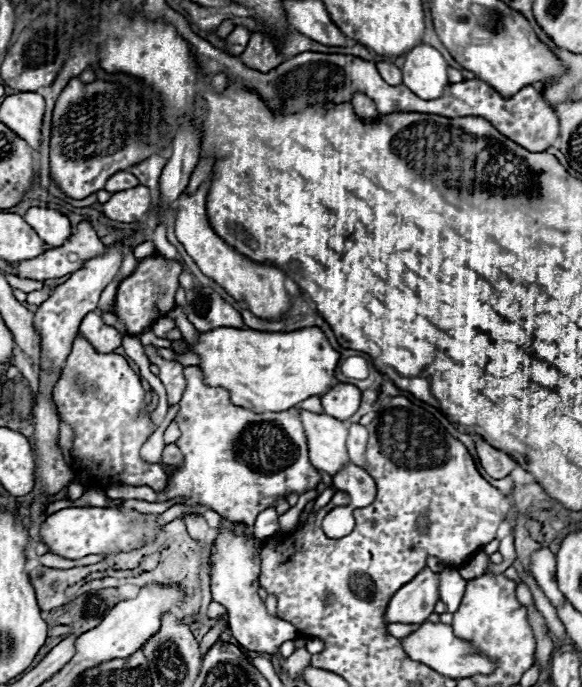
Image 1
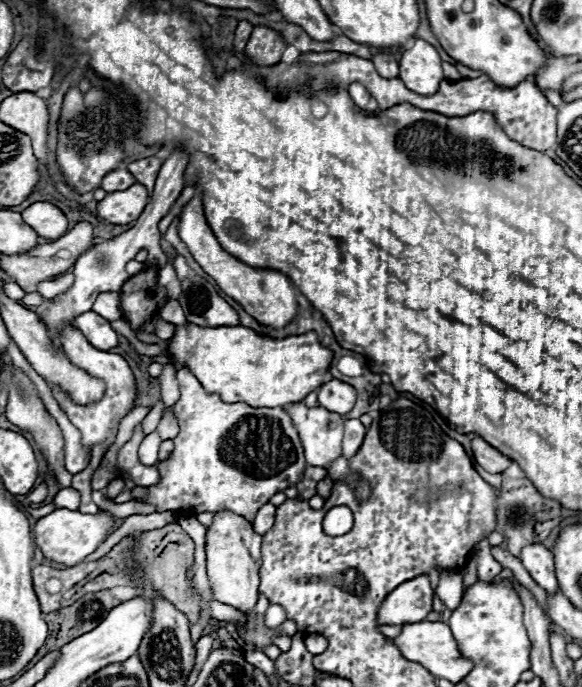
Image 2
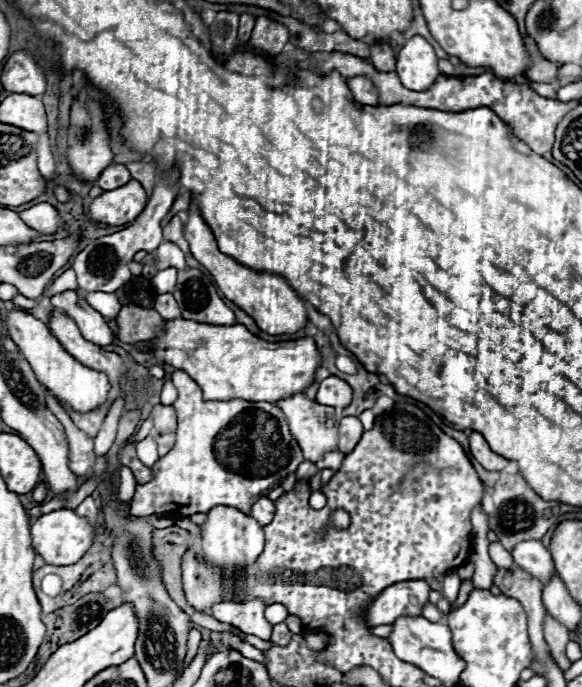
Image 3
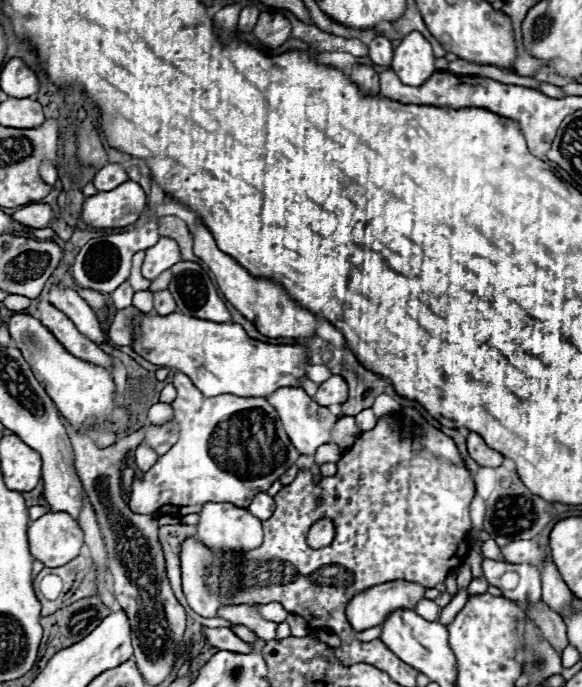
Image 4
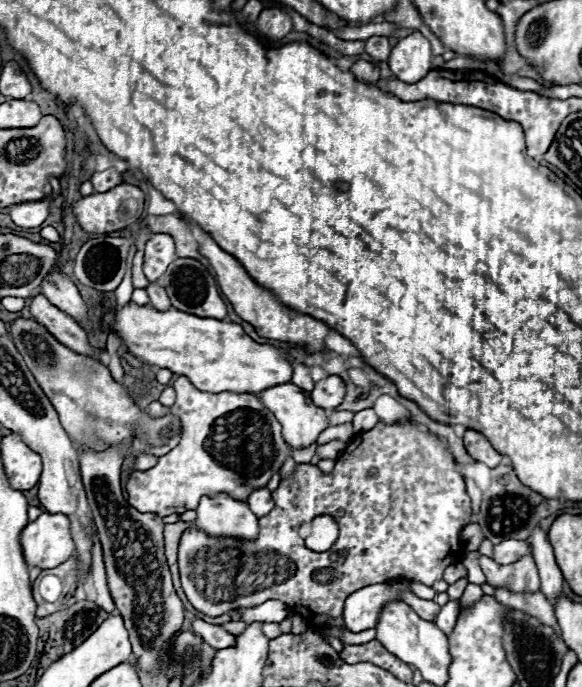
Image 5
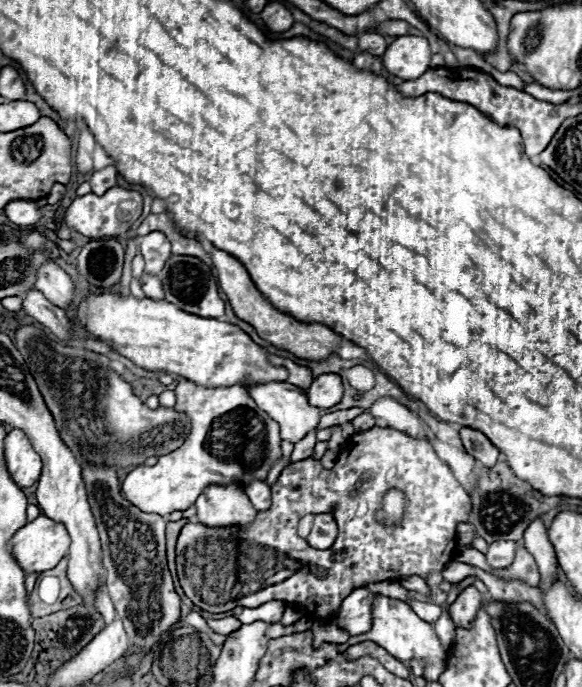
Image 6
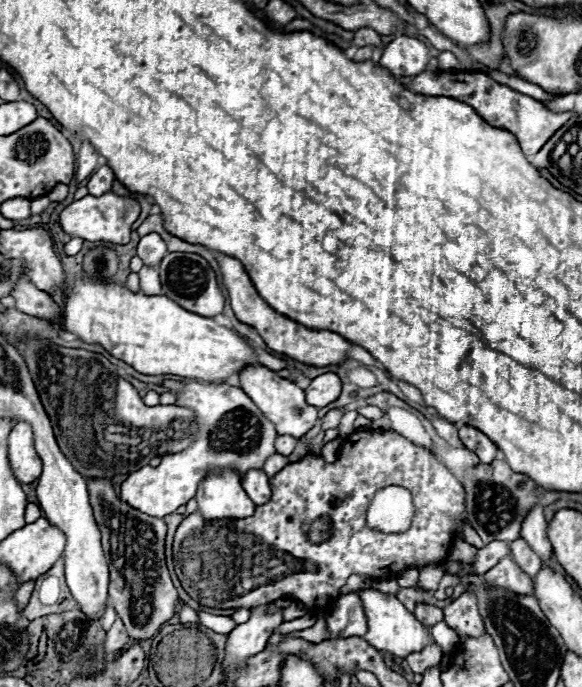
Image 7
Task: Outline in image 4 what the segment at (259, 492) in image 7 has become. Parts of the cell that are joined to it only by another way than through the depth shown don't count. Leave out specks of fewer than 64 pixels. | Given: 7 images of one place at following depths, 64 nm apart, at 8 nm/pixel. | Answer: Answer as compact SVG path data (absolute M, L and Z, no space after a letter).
M260 492L252 500L252 504L248 506L248 510L250 510L250 514L254 514L260 520L268 520L272 516L272 512L274 512L274 500L266 492Z

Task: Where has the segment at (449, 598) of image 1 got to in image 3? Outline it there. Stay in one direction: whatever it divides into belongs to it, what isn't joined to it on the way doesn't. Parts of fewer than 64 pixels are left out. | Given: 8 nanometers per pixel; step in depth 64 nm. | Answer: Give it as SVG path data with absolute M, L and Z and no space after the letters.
M450 572L450 574L446 574L446 576L440 580L440 594L442 594L450 604L454 604L456 598L458 598L458 588L460 588L460 584L462 584L460 576L458 576L456 572Z

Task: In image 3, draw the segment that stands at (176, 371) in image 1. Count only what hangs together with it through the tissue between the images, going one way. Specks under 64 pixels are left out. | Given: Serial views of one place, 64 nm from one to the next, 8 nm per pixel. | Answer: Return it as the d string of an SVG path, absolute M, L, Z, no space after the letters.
M166 374L166 378L164 378L164 388L162 388L162 404L164 404L164 406L170 406L170 404L174 404L176 398L178 398L178 392L176 392L176 388L174 388L174 384L172 384L170 374Z

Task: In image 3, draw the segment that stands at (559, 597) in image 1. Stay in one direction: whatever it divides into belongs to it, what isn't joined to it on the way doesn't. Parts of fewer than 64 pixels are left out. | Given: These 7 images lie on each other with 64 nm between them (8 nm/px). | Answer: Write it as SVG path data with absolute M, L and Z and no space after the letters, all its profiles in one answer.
M528 540L518 544L512 550L512 556L520 568L524 568L528 574L532 574L542 584L548 584L554 576L554 562L552 554L540 540Z

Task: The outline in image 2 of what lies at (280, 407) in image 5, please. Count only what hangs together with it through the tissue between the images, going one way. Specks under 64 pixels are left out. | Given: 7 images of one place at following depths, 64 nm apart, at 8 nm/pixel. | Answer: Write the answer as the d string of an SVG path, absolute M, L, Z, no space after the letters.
M304 402L290 404L286 412L298 426L300 440L304 444L306 462L310 466L330 468L330 464L342 456L344 420L324 408L306 408Z

